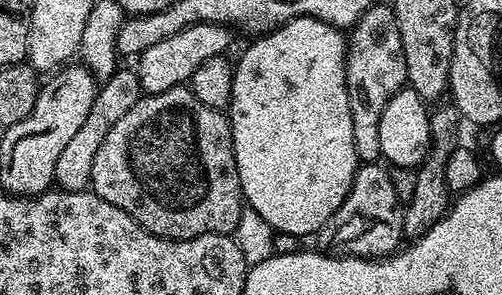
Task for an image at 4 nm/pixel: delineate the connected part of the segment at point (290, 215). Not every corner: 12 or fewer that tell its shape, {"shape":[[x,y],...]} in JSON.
{"shape":[[333,25],[234,62],[244,202],[303,239],[361,162]]}

